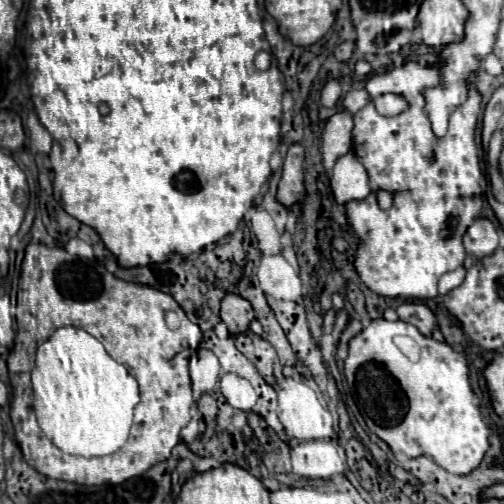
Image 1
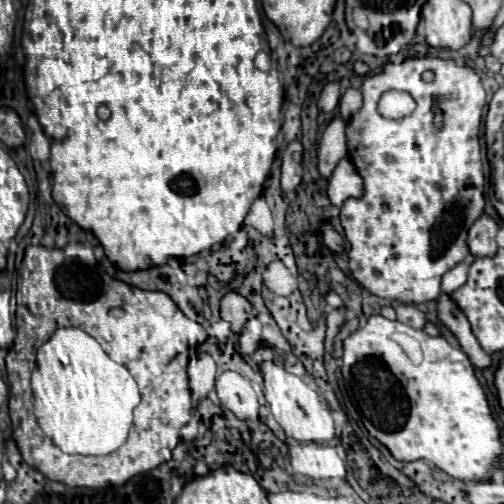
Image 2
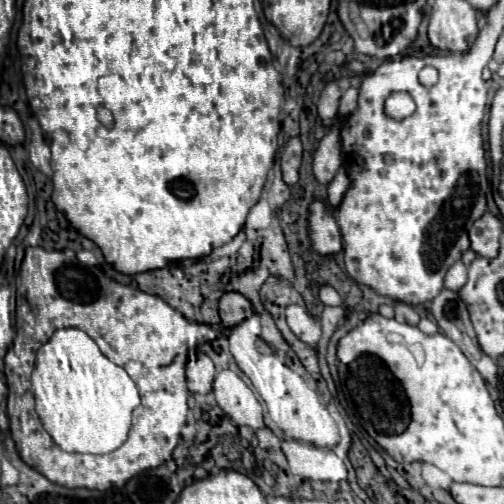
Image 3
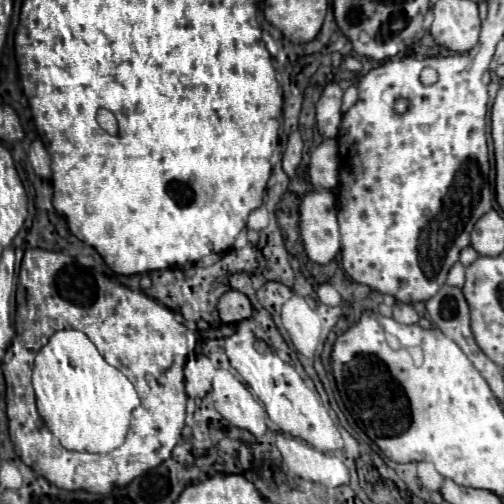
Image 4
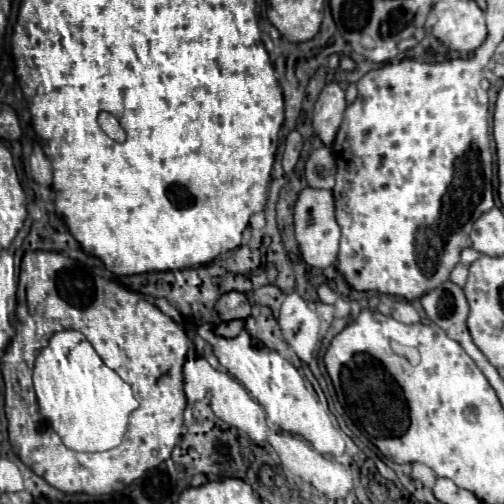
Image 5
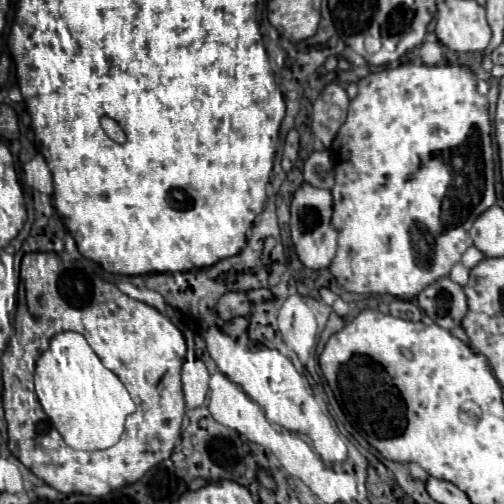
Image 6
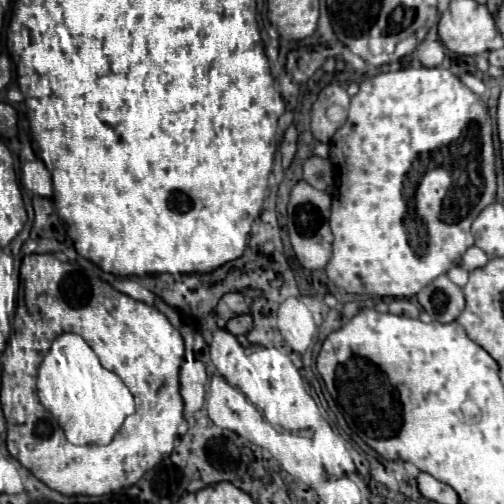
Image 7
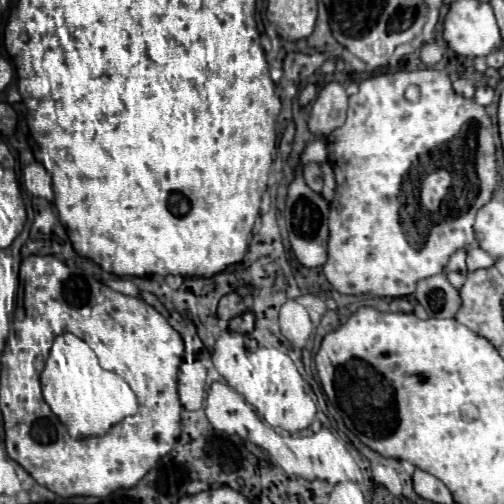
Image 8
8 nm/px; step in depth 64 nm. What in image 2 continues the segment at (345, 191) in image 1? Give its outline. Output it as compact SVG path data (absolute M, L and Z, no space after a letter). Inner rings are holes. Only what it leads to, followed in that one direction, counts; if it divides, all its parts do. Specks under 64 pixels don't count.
M344 158L328 180L328 198L334 206L342 206L342 202L350 196L362 196L362 178L352 162Z

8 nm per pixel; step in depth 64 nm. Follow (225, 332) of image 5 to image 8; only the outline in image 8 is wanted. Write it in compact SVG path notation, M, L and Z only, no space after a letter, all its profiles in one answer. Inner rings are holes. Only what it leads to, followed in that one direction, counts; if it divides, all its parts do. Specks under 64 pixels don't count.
M246 310L244 314L230 320L230 330L240 332L240 334L250 334L254 330L254 320L256 320L256 316Z

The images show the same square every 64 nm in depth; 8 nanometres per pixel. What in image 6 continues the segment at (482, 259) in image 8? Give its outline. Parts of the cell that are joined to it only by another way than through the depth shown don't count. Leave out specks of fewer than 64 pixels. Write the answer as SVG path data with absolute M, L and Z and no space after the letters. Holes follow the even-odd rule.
M470 246L470 248L464 252L464 256L462 256L460 262L462 262L466 268L474 268L482 258L484 258L484 254L482 254L476 246Z

